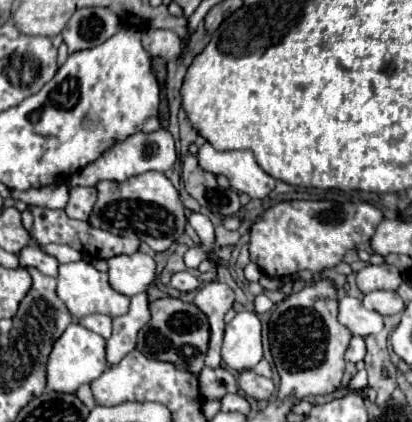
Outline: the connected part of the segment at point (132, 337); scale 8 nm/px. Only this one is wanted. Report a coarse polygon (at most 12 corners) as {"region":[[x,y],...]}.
{"region":[[149,294],[131,298],[129,312],[113,318],[107,362],[115,366],[151,320]]}

